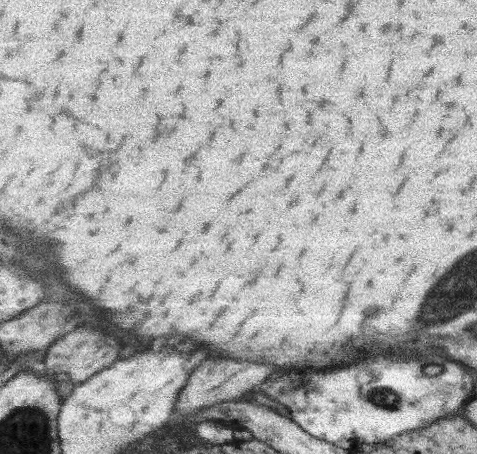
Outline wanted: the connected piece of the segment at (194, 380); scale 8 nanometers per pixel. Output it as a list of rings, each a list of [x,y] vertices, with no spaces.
[[[228,356],[225,360],[207,358],[207,360],[203,360],[203,364],[196,367],[193,376],[189,377],[184,389],[181,390],[172,418],[177,422],[183,422],[190,414],[196,414],[206,406],[249,396],[252,390],[263,384],[273,372],[275,372],[273,366],[267,366],[261,362],[249,362],[238,358],[228,358]]]

